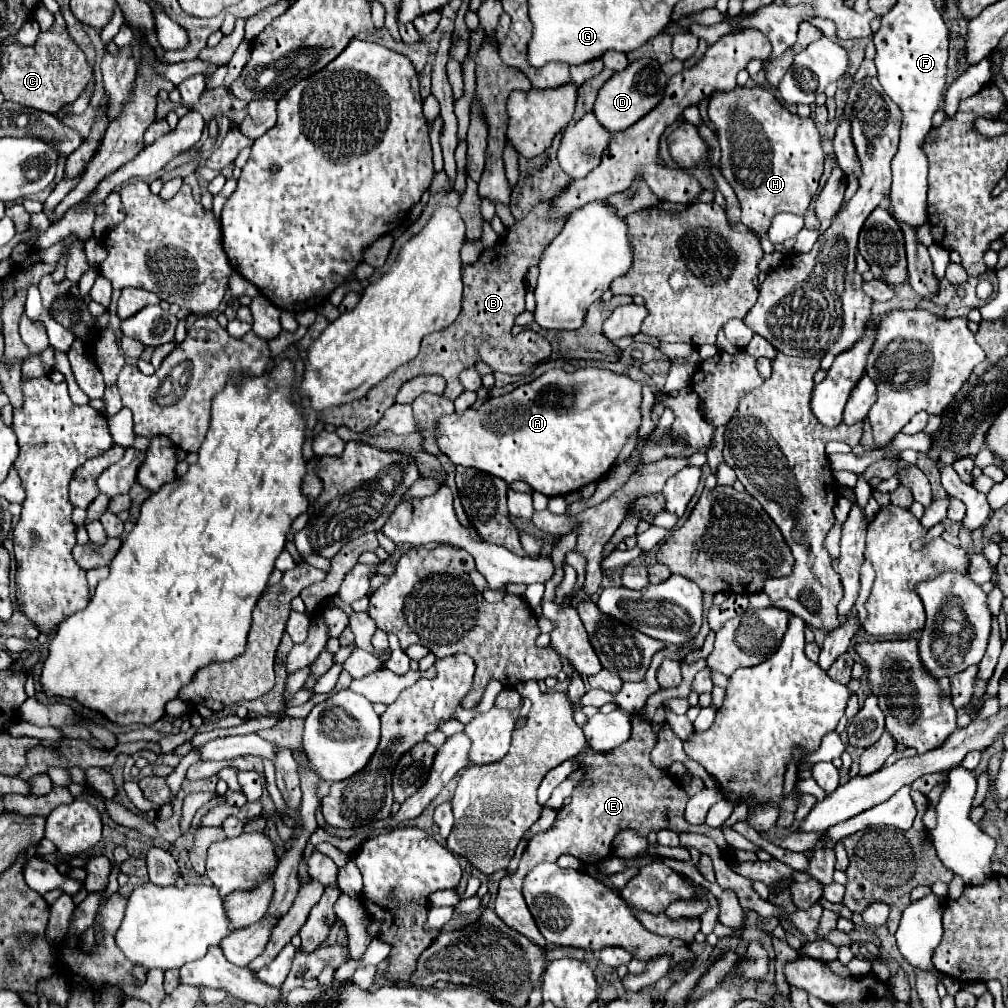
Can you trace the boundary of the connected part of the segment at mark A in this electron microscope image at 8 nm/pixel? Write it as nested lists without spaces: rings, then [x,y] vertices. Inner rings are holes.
[[[601,367],[575,369],[573,373],[567,373],[563,369],[549,369],[535,381],[517,387],[507,395],[487,399],[477,411],[467,409],[461,417],[443,417],[437,425],[437,441],[441,451],[455,465],[475,467],[507,483],[525,481],[533,491],[539,491],[547,497],[569,495],[609,473],[627,439],[637,433],[641,425],[639,407],[641,383],[633,381],[629,375]]]

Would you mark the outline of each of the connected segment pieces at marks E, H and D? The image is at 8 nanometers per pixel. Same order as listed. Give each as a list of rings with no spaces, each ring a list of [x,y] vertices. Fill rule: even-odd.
[[[633,713],[629,717],[633,723],[633,731],[631,731],[631,737],[623,745],[619,745],[617,749],[607,751],[607,753],[589,751],[585,755],[583,765],[591,765],[587,779],[591,779],[595,783],[593,791],[583,793],[583,791],[575,789],[571,803],[563,805],[559,809],[553,827],[531,837],[515,875],[505,877],[499,883],[499,891],[493,901],[493,909],[495,909],[497,917],[507,927],[519,931],[521,935],[529,937],[537,945],[547,945],[547,943],[545,943],[543,935],[537,931],[533,917],[529,915],[529,909],[527,909],[523,893],[521,893],[521,885],[523,885],[527,871],[533,869],[541,861],[557,861],[561,855],[573,855],[585,865],[603,861],[611,855],[611,841],[617,835],[617,831],[621,831],[621,829],[635,829],[645,837],[651,833],[651,829],[653,831],[671,829],[675,833],[681,833],[681,831],[703,833],[703,835],[709,835],[719,845],[719,849],[723,851],[723,857],[727,861],[733,861],[733,857],[725,851],[727,843],[725,843],[721,829],[709,827],[705,823],[691,825],[685,821],[683,813],[685,813],[685,803],[687,803],[689,795],[681,789],[681,785],[675,779],[671,779],[667,775],[667,771],[653,767],[649,761],[649,753],[655,747],[655,735],[653,735],[651,723],[639,713]]]
[[[735,87],[731,93],[713,93],[709,119],[721,141],[721,173],[741,203],[741,223],[751,231],[767,233],[773,215],[781,211],[805,215],[819,189],[825,161],[815,121],[789,113],[763,87]]]
[[[637,59],[627,65],[621,73],[615,73],[599,91],[599,97],[595,101],[595,115],[601,121],[603,127],[607,127],[613,133],[625,131],[633,123],[637,123],[641,117],[645,117],[649,111],[653,111],[661,99],[665,97],[667,77],[661,69],[661,65],[655,59]]]

